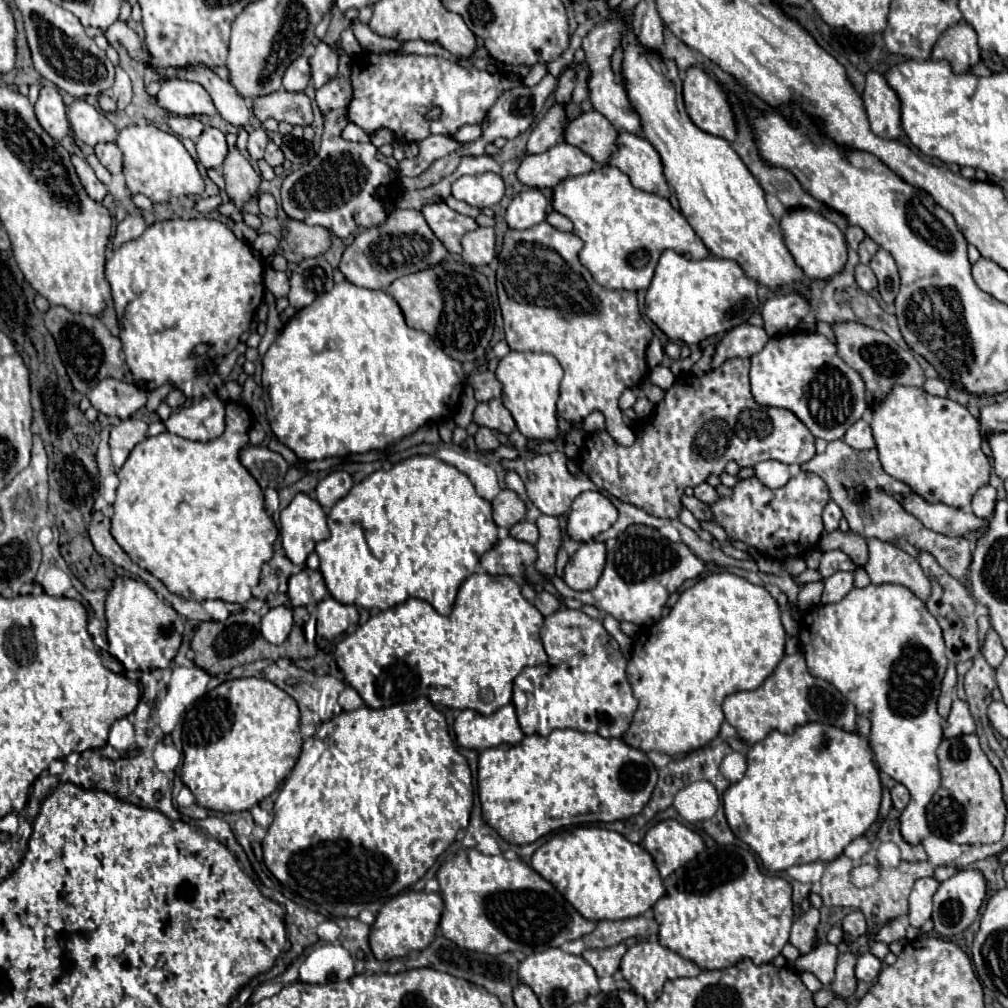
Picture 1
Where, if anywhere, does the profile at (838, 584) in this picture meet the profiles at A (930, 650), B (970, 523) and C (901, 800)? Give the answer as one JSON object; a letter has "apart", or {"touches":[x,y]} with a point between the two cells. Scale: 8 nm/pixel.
{"A":{"touches":[838,600]},"B":"apart","C":"apart"}

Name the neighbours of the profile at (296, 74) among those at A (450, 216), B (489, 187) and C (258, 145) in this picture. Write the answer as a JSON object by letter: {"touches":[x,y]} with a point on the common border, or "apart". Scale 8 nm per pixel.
{"A":"apart","B":"apart","C":"apart"}

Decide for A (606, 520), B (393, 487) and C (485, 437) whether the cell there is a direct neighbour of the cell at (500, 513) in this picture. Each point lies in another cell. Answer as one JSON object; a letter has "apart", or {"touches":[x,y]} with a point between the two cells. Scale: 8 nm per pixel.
{"A":"apart","B":{"touches":[492,516]},"C":"apart"}

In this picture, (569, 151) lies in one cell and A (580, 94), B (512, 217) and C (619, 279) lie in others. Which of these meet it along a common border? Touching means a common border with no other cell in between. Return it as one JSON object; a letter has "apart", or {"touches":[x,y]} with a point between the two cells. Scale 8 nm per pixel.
{"A":"apart","B":{"touches":[536,188]},"C":{"touches":[574,176]}}

